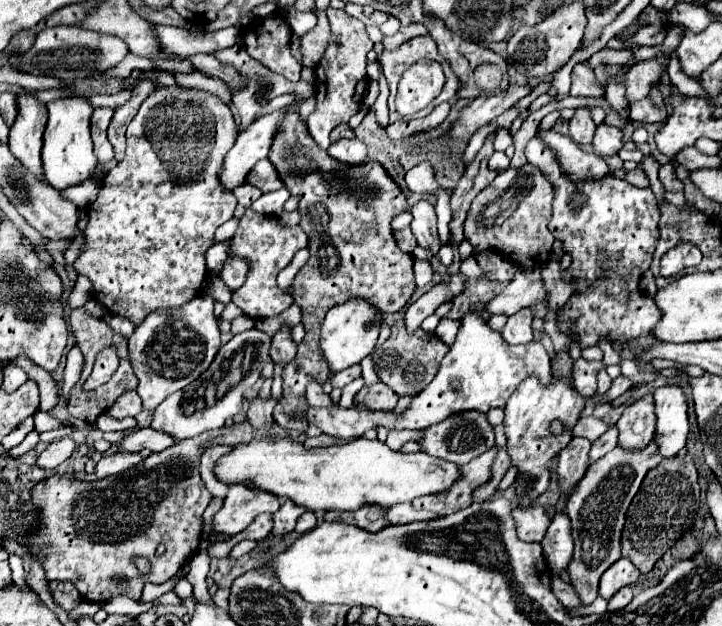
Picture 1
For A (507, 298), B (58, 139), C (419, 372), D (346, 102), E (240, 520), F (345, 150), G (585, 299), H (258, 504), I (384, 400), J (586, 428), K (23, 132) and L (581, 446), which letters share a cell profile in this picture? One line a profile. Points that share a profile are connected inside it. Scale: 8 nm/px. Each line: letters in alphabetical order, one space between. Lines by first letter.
A
B
C
D
E H
F
G
I
J
K
L

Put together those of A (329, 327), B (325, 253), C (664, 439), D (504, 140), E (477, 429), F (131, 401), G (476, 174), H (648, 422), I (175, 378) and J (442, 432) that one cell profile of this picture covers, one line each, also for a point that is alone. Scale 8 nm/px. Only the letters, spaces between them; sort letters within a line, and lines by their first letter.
A
B
C
D
E J
F
G
H
I

